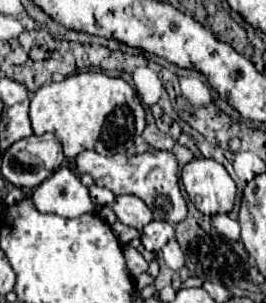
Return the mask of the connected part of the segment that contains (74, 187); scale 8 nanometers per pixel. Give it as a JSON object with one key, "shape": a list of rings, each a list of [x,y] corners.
{"shape":[[[62,165],[56,173],[52,173],[52,177],[40,183],[32,193],[32,199],[38,211],[56,213],[70,219],[94,211],[88,189],[82,185],[80,175],[68,165]]]}

